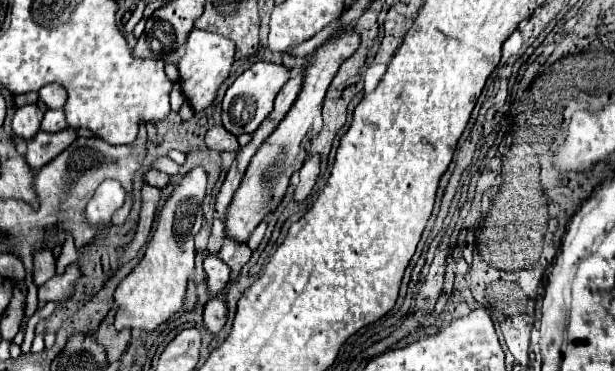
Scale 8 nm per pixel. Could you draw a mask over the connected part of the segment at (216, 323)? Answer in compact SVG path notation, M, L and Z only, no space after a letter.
M225 291L215 297L215 299L209 299L207 305L205 305L205 311L203 311L203 325L209 333L219 333L223 329L223 325L227 323L227 313L229 313L229 307L227 307L227 299L225 299Z

